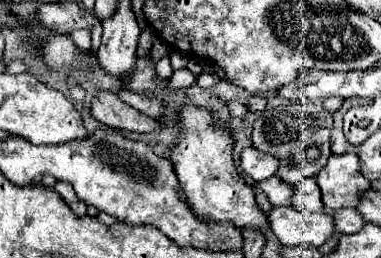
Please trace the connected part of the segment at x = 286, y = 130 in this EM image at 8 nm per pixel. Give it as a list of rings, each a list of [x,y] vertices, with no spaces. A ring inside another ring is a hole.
[[[276,97],[276,107],[262,111],[260,117],[254,121],[252,147],[256,147],[262,153],[276,157],[278,163],[280,163],[276,177],[280,177],[290,187],[296,187],[304,177],[314,177],[328,161],[328,157],[330,157],[330,131],[332,131],[332,125],[334,125],[332,115],[334,113],[326,111],[322,105],[302,105],[302,103],[296,103],[296,101],[282,101],[280,97]]]

